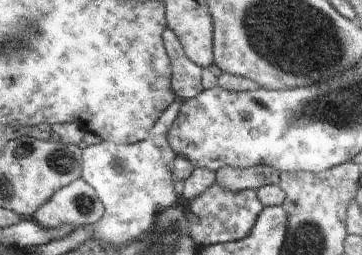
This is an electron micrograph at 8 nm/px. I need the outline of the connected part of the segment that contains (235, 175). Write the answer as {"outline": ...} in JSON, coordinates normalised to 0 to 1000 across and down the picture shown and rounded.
{"outline":[[[724,647],[682,655],[682,663],[649,663],[616,655],[597,671],[597,714],[627,737],[627,749],[699,745],[710,749],[735,725],[768,729],[776,710],[773,675],[749,651]]]}

